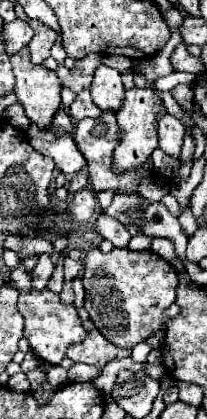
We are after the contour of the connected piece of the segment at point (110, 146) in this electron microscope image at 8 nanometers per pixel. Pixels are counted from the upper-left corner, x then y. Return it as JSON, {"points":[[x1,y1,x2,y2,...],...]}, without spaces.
{"points":[[103,110,99,118,83,118,77,122,75,128,75,142,81,150,81,154,87,160,87,174,89,174,89,182,93,186,95,192,101,190,113,190,113,192,121,192,121,194,135,194,137,186,141,180,155,176,155,168,151,158,147,160,147,166,143,166,143,170,139,170,139,174,115,174,115,170,111,170,111,158,115,152,115,146,119,142,119,124,115,118,115,112,111,110]]}

